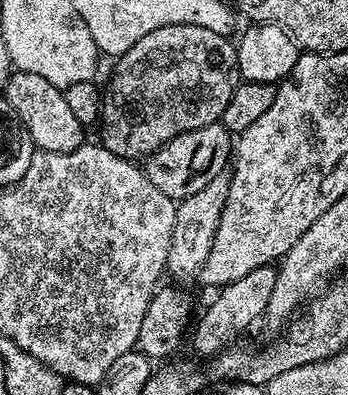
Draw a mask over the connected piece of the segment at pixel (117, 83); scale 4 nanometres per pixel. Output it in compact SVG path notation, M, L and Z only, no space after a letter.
M167 24L167 28L155 28L155 32L147 32L143 40L131 44L131 48L120 54L116 62L109 87L106 85L103 90L99 142L115 156L130 160L144 160L175 140L175 136L220 122L223 108L231 104L231 96L235 96L235 88L243 80L236 45L228 37L195 24Z

